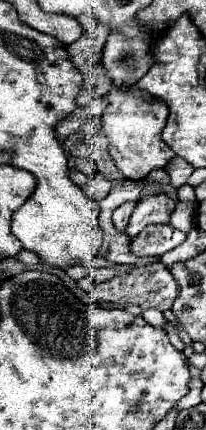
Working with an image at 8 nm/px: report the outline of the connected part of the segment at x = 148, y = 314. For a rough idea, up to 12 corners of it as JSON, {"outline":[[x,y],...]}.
{"outline":[[144,310],[150,326],[164,328],[168,320],[158,310]]}

